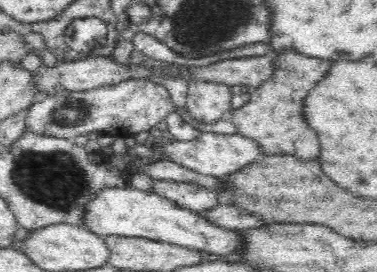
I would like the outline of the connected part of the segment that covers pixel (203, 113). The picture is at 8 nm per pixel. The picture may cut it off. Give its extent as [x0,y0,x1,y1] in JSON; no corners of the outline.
[183,80,233,123]

